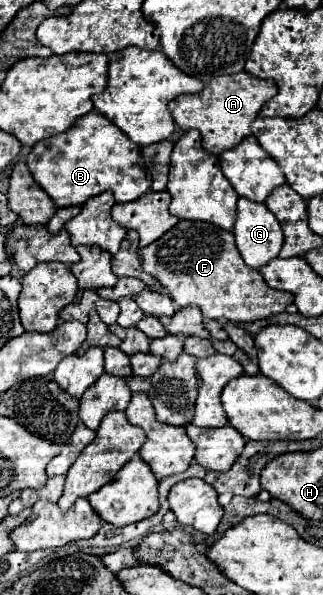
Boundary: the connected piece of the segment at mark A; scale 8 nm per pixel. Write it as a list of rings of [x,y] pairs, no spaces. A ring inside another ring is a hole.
[[[246,71],[236,75],[222,75],[212,79],[200,93],[180,95],[170,101],[174,121],[184,129],[198,129],[202,133],[204,149],[212,155],[220,155],[236,147],[244,137],[252,135],[252,121],[258,117],[262,105],[276,95],[276,83],[272,79],[252,77]]]

